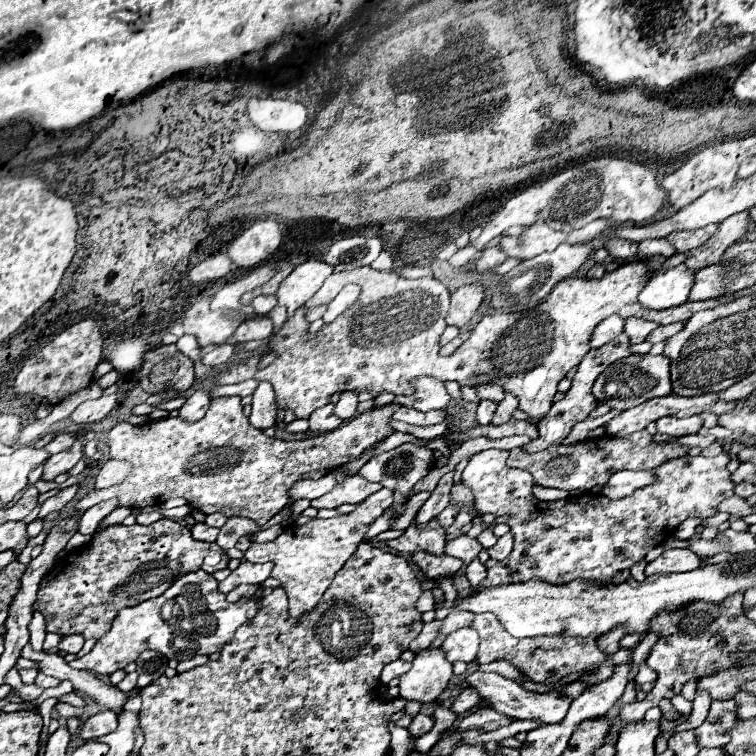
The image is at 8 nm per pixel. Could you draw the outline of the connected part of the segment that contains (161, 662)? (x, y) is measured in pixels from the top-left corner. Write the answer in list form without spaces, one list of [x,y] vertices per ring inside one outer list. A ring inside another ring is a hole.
[[[145,650],[137,660],[137,672],[139,672],[137,688],[143,688],[143,686],[151,684],[153,680],[157,680],[159,676],[163,676],[165,668],[167,668],[165,656],[161,656],[159,652],[153,652],[153,650]]]

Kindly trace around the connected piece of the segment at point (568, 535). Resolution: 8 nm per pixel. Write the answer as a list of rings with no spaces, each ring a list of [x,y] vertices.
[[[505,450],[479,452],[469,460],[461,476],[461,482],[473,492],[475,508],[481,514],[509,516],[511,520],[507,520],[507,524],[515,538],[515,546],[503,562],[493,562],[493,560],[487,562],[487,578],[481,584],[481,588],[501,586],[501,584],[511,584],[511,582],[527,582],[532,578],[543,578],[551,584],[565,584],[567,580],[577,580],[577,578],[599,580],[603,584],[621,582],[629,578],[629,568],[637,564],[639,560],[643,560],[649,550],[663,544],[683,520],[691,516],[701,518],[701,520],[715,516],[717,506],[733,494],[731,474],[727,472],[727,464],[729,464],[727,452],[715,458],[689,456],[689,458],[669,460],[653,470],[657,476],[655,484],[637,488],[631,496],[625,496],[621,500],[607,500],[603,494],[581,494],[579,498],[557,500],[557,502],[541,502],[533,498],[533,492],[531,492],[533,476],[527,470],[509,468],[507,458],[509,458],[509,452]]]

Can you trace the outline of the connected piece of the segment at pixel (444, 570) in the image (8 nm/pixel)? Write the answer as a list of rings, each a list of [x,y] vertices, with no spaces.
[[[427,552],[413,554],[413,562],[421,568],[425,578],[431,578],[431,580],[441,578],[441,576],[449,576],[449,574],[457,574],[463,566],[463,562],[459,558],[451,558],[447,554],[433,556]]]

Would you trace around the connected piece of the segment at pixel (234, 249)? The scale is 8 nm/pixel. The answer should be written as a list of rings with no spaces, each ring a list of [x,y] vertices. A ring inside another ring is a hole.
[[[257,220],[241,236],[233,240],[227,254],[239,268],[255,268],[269,260],[281,244],[281,230],[277,220]]]

